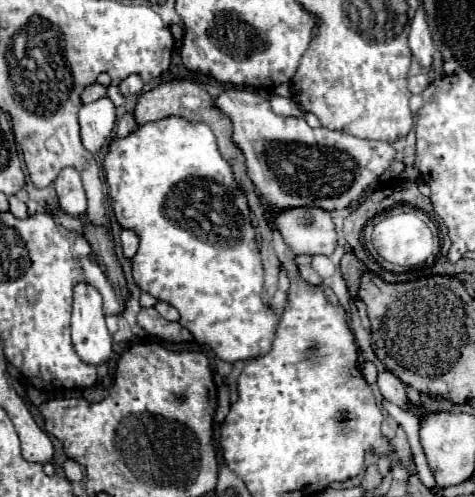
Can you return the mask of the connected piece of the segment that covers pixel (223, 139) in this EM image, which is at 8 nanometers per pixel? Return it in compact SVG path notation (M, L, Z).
M175 79L175 81L169 81L169 83L163 83L147 93L143 93L137 101L137 107L135 107L135 117L137 117L137 123L139 125L145 125L149 121L157 121L157 119L163 119L163 117L171 117L171 115L179 115L179 117L185 117L185 119L191 119L191 121L197 121L197 119L203 119L203 123L207 123L215 137L217 137L217 145L219 145L219 151L221 155L229 161L229 165L233 167L233 173L235 173L235 181L239 183L239 187L245 191L247 199L249 199L249 207L251 211L255 213L257 221L259 221L259 231L261 231L261 237L263 237L263 243L261 243L261 259L263 259L263 267L265 267L265 289L263 289L263 301L265 303L271 303L273 299L273 293L277 289L277 275L279 275L279 259L271 247L271 227L269 227L269 219L267 219L267 211L265 211L265 205L261 203L261 197L257 197L255 193L255 185L251 183L251 179L247 177L247 165L245 165L245 157L241 153L241 149L233 143L233 125L231 121L227 119L227 115L223 115L217 107L215 107L215 101L213 97L203 89L199 87L197 83L189 81L189 79Z

